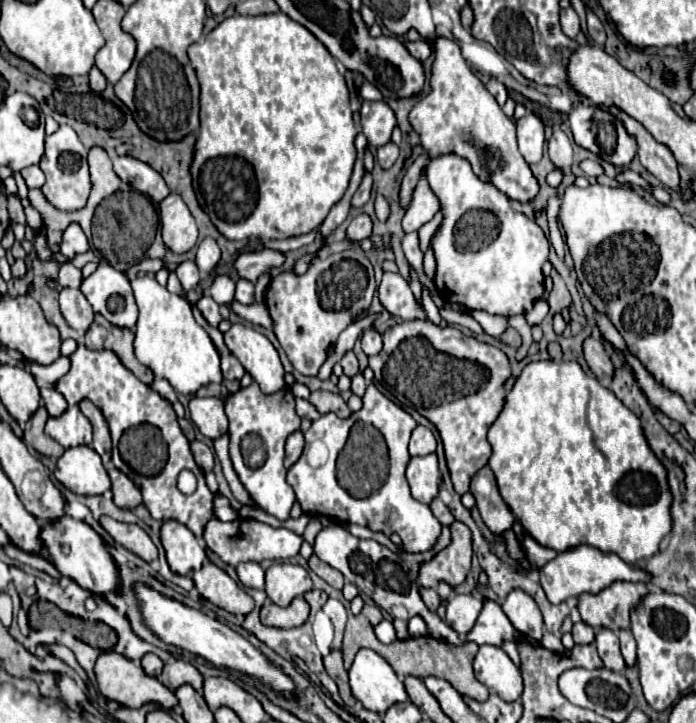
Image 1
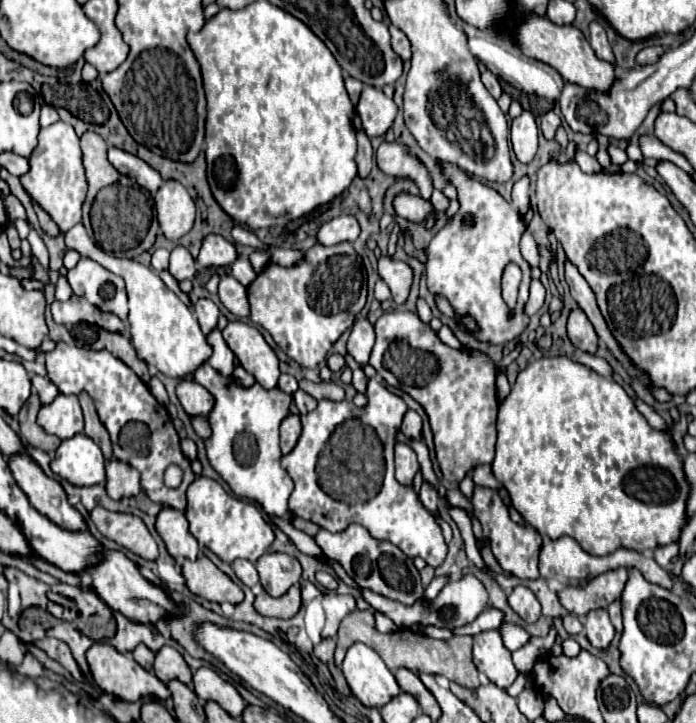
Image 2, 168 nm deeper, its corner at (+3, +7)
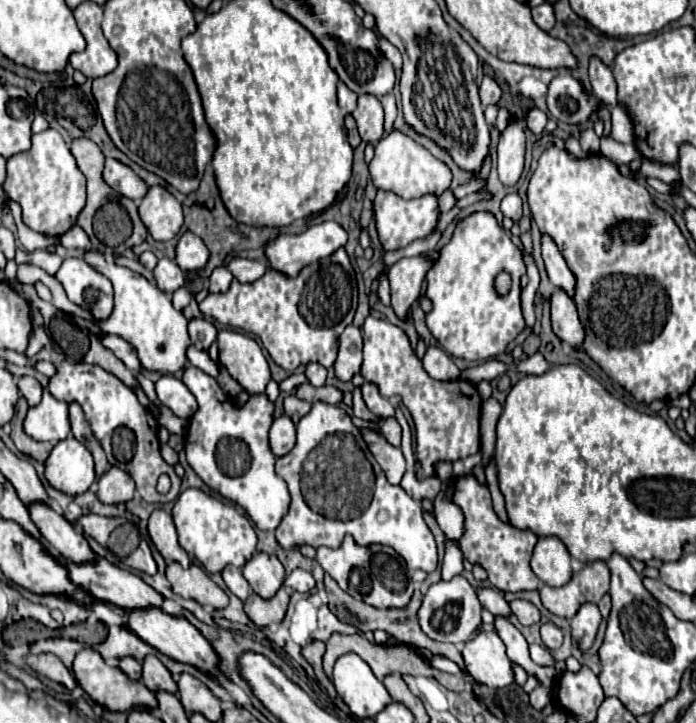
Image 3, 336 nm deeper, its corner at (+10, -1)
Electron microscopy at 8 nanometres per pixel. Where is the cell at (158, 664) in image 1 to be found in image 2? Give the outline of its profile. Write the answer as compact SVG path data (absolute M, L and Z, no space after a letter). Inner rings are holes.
M137 645L133 649L133 659L145 669L145 671L151 671L153 669L153 659L155 659L155 653L149 651L145 645Z

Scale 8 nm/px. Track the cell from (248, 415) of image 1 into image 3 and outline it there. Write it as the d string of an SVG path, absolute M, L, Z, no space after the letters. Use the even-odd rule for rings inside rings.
M192 365L184 369L182 381L198 401L198 411L192 415L190 429L186 435L186 459L188 459L190 467L198 473L198 477L212 491L216 491L222 497L226 497L228 501L240 505L250 515L250 519L254 521L254 525L258 529L274 531L280 525L280 521L286 515L288 505L290 505L290 493L288 493L286 481L274 473L276 457L272 455L270 445L268 445L268 431L270 431L272 421L274 421L274 417L272 417L274 403L266 395L250 395L246 405L240 407L234 403L232 397L228 397L220 389L216 379L212 379L210 375L206 375L204 371L200 371L198 367L192 367Z

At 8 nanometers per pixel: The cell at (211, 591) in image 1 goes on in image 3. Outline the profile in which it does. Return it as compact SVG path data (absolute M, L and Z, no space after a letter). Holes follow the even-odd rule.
M168 561L166 577L172 585L172 591L184 599L194 599L200 605L212 605L214 609L228 607L228 595L198 565L182 569L178 563Z

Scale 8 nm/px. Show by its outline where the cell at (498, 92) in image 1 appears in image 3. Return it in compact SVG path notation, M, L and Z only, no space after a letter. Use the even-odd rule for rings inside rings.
M484 77L482 83L480 83L480 99L482 99L482 105L490 105L490 103L498 103L500 99L500 87L498 83L492 79L492 77Z

